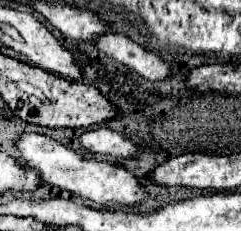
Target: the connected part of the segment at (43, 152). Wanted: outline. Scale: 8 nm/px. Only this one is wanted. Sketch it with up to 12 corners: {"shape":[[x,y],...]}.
{"shape":[[47,136],[17,148],[47,184],[97,204],[141,206],[135,174]]}

